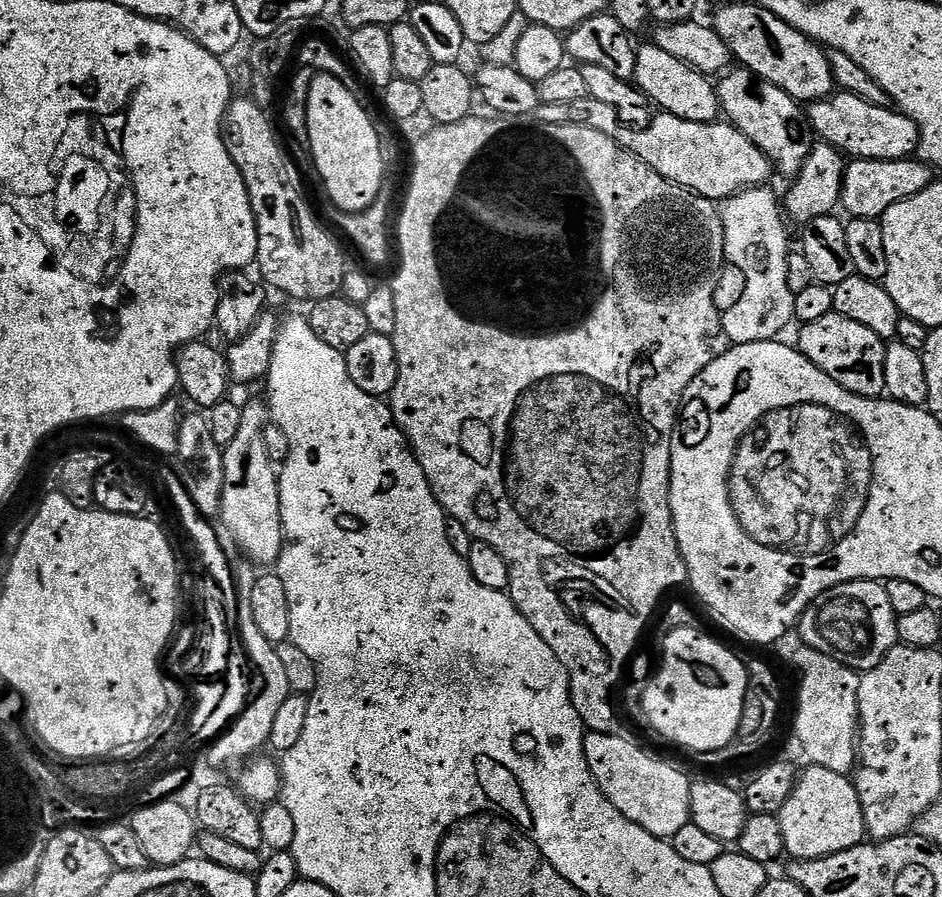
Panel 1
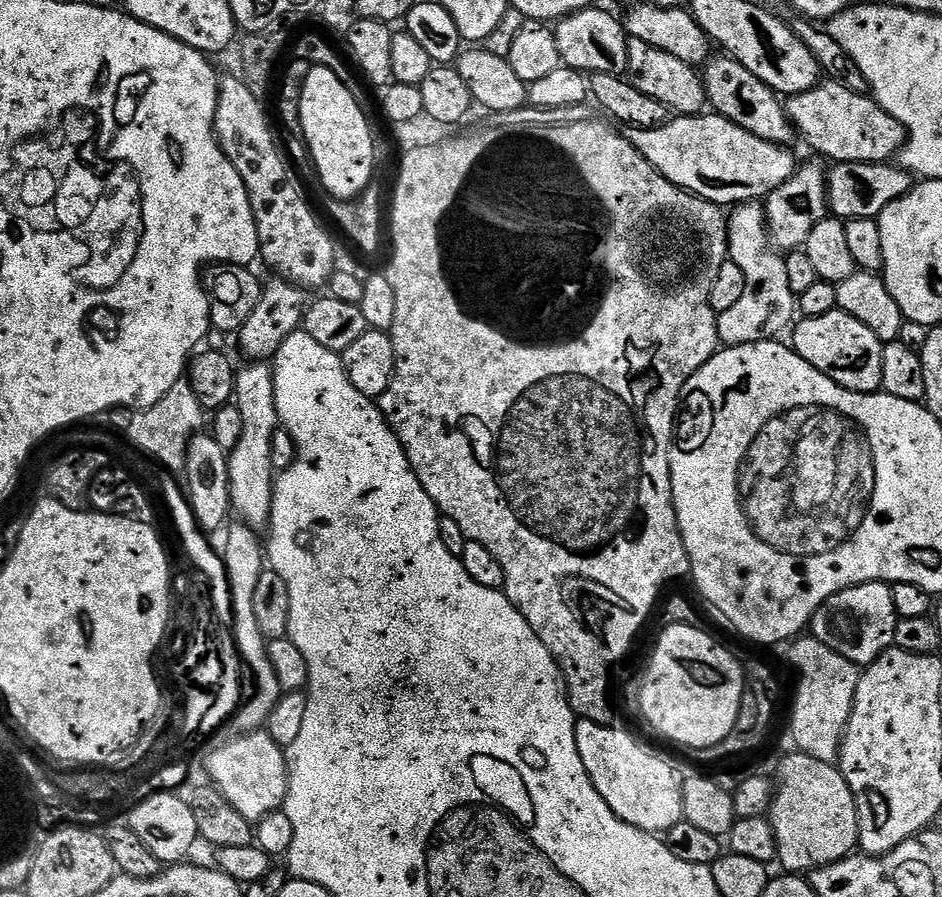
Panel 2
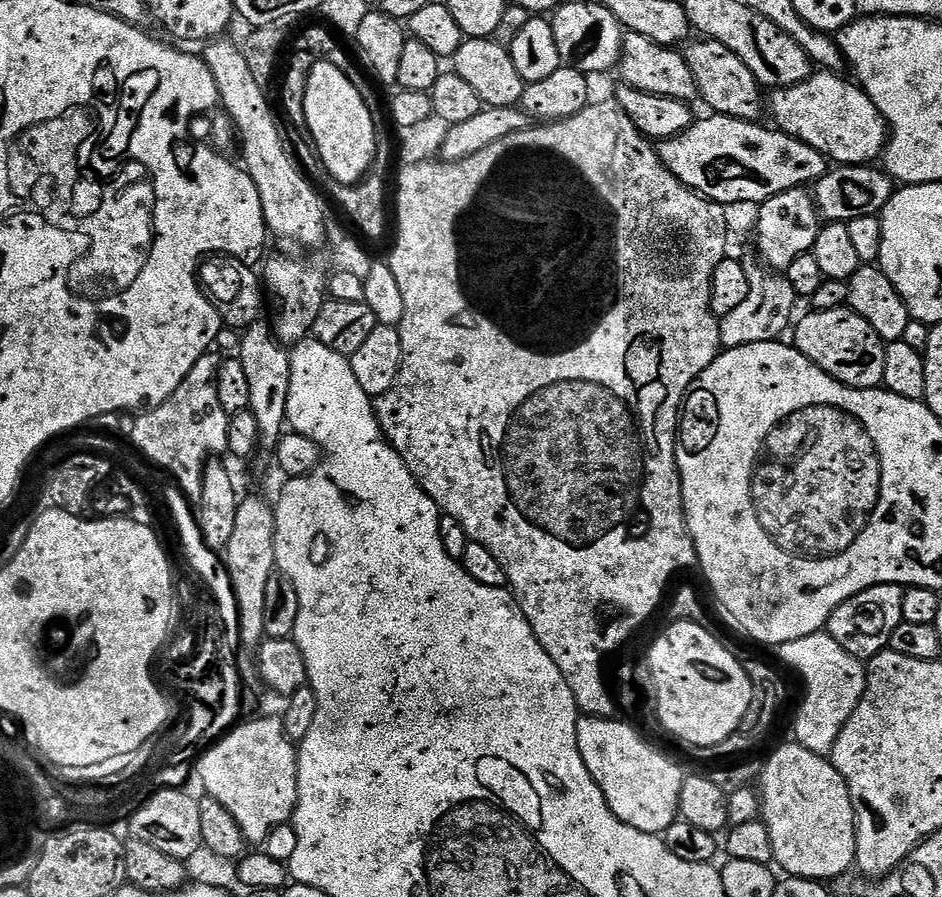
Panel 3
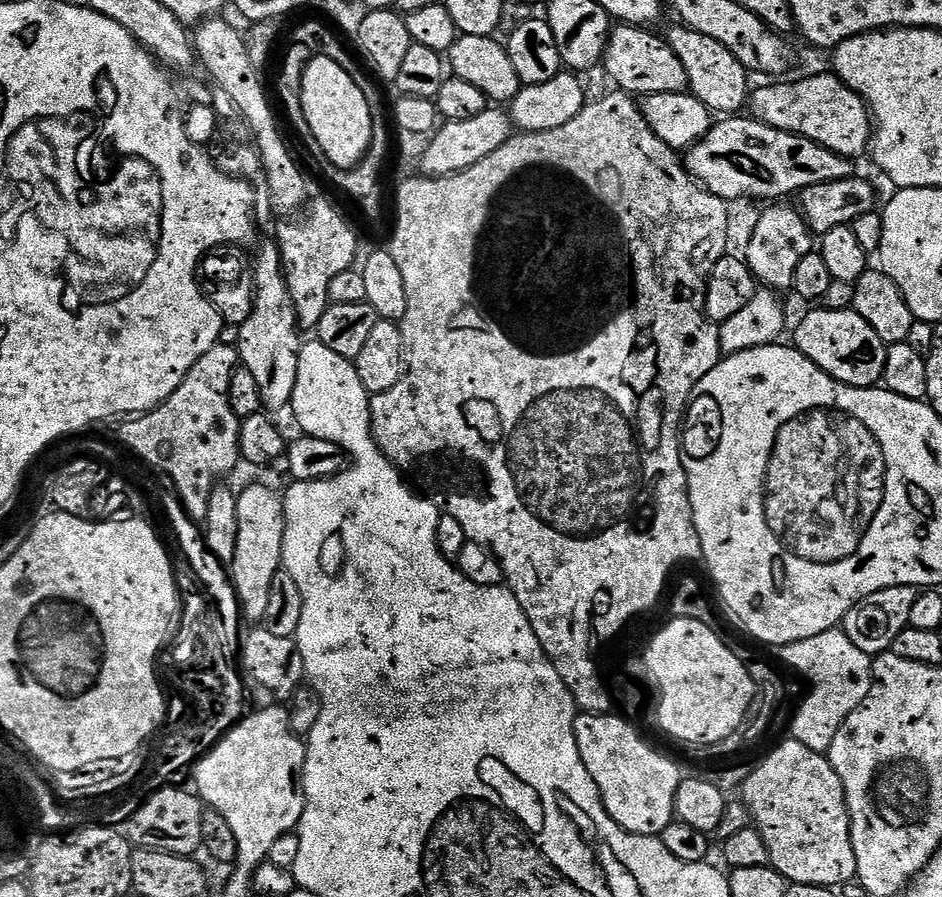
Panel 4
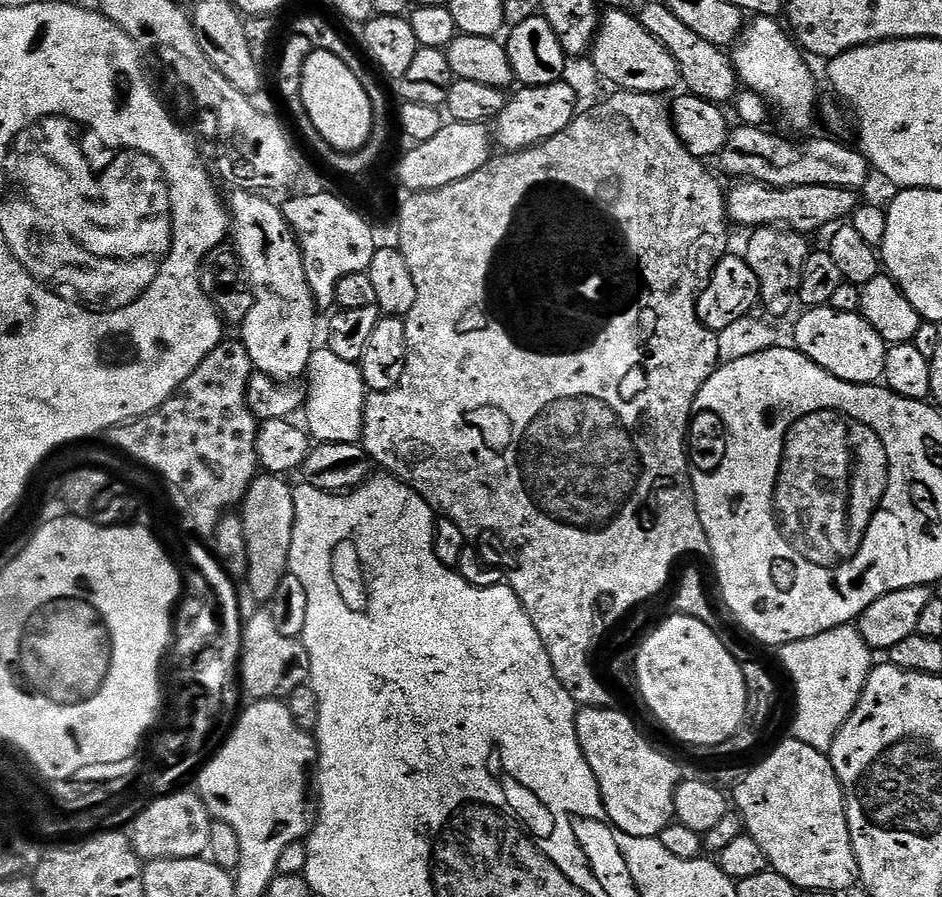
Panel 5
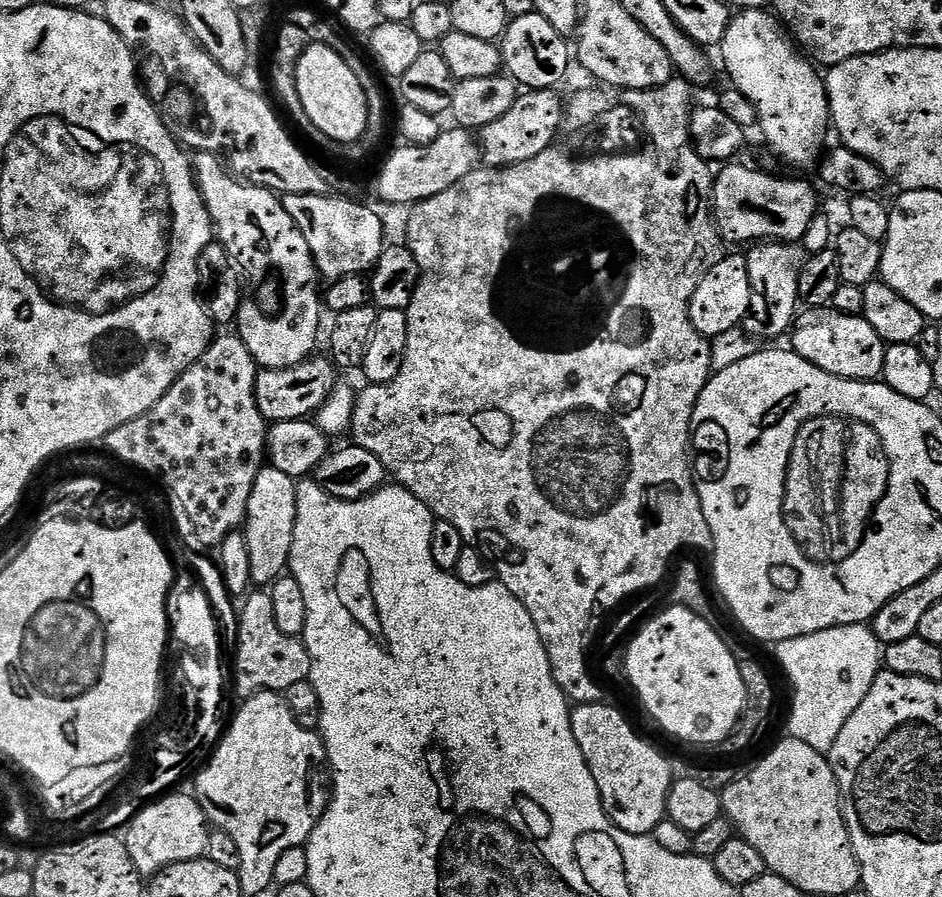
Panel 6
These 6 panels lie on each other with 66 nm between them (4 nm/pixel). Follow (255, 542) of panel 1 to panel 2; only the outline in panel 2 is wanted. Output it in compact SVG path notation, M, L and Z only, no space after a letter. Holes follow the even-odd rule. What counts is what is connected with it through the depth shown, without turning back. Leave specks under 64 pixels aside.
M248 362L235 373L235 399L242 414L242 438L228 458L232 507L243 523L263 529L272 519L274 465L272 438L278 431L280 419L276 413L276 378L273 369L264 362Z

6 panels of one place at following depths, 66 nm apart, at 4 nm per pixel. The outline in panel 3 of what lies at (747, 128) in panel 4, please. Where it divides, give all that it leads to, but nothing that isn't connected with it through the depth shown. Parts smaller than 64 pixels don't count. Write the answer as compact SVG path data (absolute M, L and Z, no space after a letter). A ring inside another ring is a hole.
M708 114L705 120L697 119L685 132L671 136L659 145L658 151L664 165L668 167L687 188L713 200L715 204L731 206L731 204L753 204L759 206L764 201L774 198L774 194L782 194L791 188L803 188L815 185L829 171L830 161L814 146L806 146L806 142L795 140L793 136L777 130L775 127L763 128L763 123L751 120L739 120L733 116Z

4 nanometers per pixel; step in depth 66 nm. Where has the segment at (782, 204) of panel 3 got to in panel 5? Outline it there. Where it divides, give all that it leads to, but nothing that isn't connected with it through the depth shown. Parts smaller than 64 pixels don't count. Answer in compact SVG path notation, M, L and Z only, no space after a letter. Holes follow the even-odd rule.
M765 226L751 233L748 245L742 249L742 255L748 261L754 278L758 278L760 287L759 303L769 312L767 315L784 316L797 303L798 281L802 279L802 262L806 262L810 251L809 237L791 230L781 230L776 226Z

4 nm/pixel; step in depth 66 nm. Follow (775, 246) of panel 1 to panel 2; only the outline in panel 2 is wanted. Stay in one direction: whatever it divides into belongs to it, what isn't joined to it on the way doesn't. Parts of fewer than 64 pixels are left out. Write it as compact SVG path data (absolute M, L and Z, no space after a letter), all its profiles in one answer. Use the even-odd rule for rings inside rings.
M749 202L731 209L728 221L728 255L731 263L736 264L742 274L746 274L746 294L742 294L742 302L719 313L716 325L721 345L753 344L759 340L779 337L779 332L788 323L793 323L792 315L797 315L798 298L790 290L784 256L768 235L768 218L759 203Z

